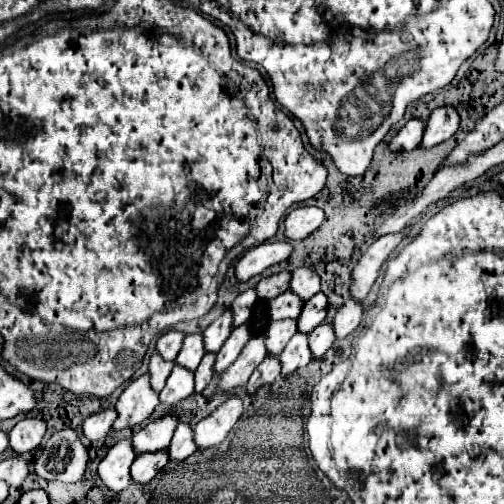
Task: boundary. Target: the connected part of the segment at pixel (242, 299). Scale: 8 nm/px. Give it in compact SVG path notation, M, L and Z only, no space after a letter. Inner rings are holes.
M249 288L245 292L241 292L233 304L229 306L233 310L233 326L239 326L243 322L247 322L251 318L251 310L253 310L253 304L257 300L257 292L255 288Z

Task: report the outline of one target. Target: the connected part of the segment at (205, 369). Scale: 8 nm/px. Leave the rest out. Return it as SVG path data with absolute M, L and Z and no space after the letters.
M205 354L201 364L195 370L195 392L201 392L213 378L213 362L215 362L215 354Z

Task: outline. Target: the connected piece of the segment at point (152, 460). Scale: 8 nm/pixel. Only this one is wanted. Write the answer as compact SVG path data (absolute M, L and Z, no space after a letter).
M157 450L157 454L139 454L139 458L131 466L131 478L133 482L147 484L151 476L157 474L159 468L163 468L169 462L169 450Z

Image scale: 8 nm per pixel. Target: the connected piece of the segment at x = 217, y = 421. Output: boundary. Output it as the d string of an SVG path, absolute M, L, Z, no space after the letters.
M233 394L229 396L221 406L215 408L213 414L197 422L195 426L195 442L199 448L209 448L209 446L219 446L229 430L237 424L237 420L243 414L243 400Z

